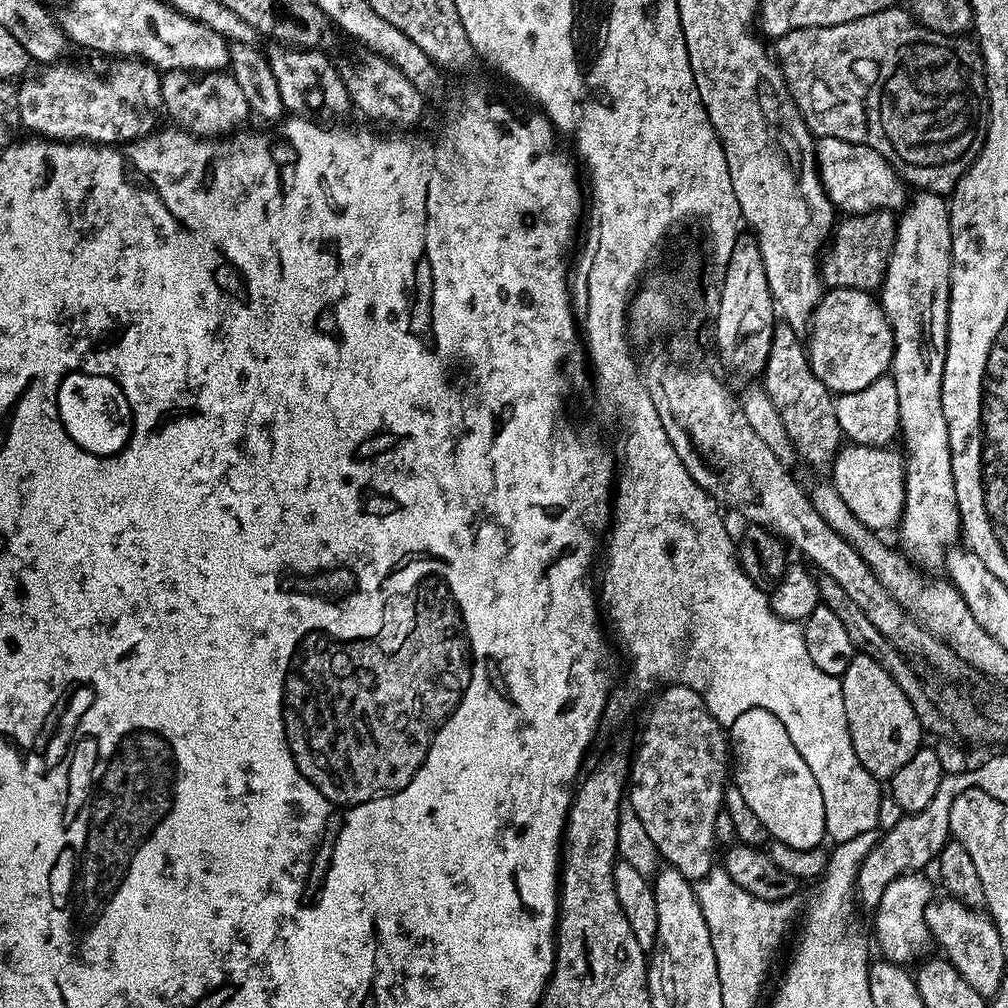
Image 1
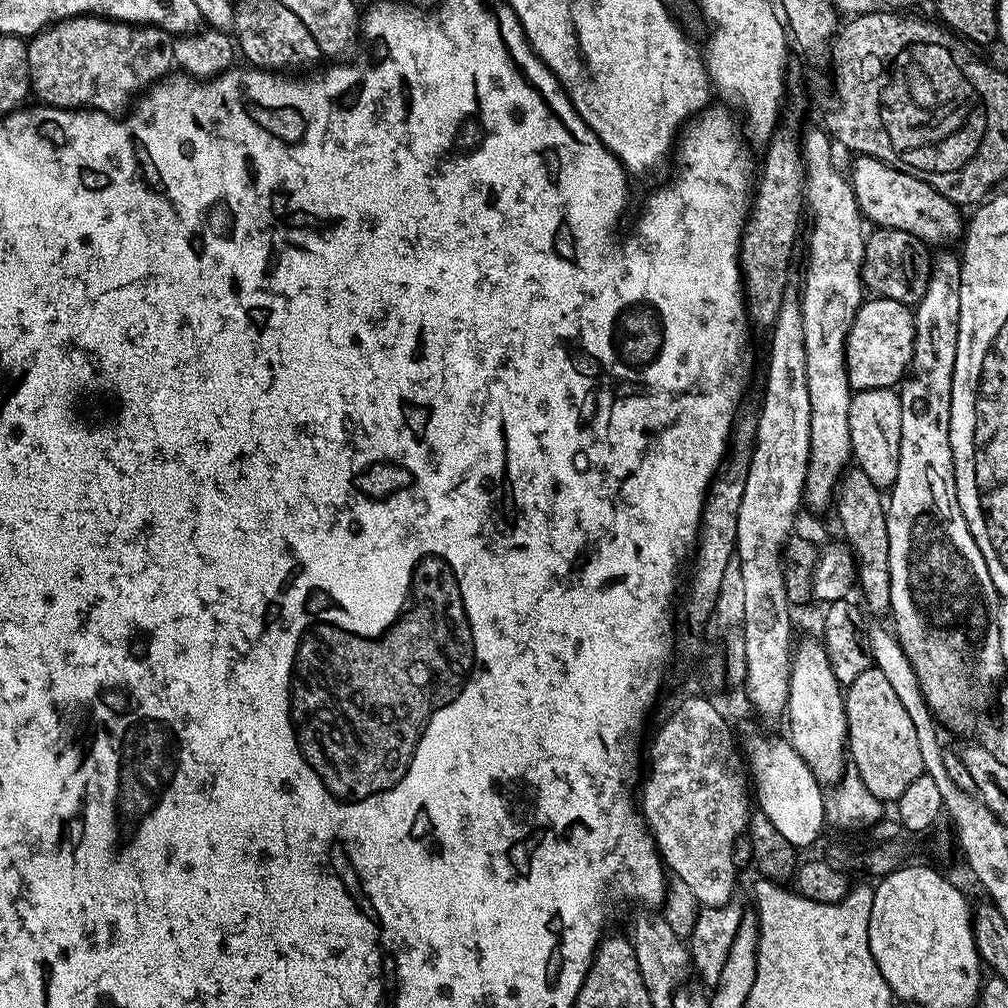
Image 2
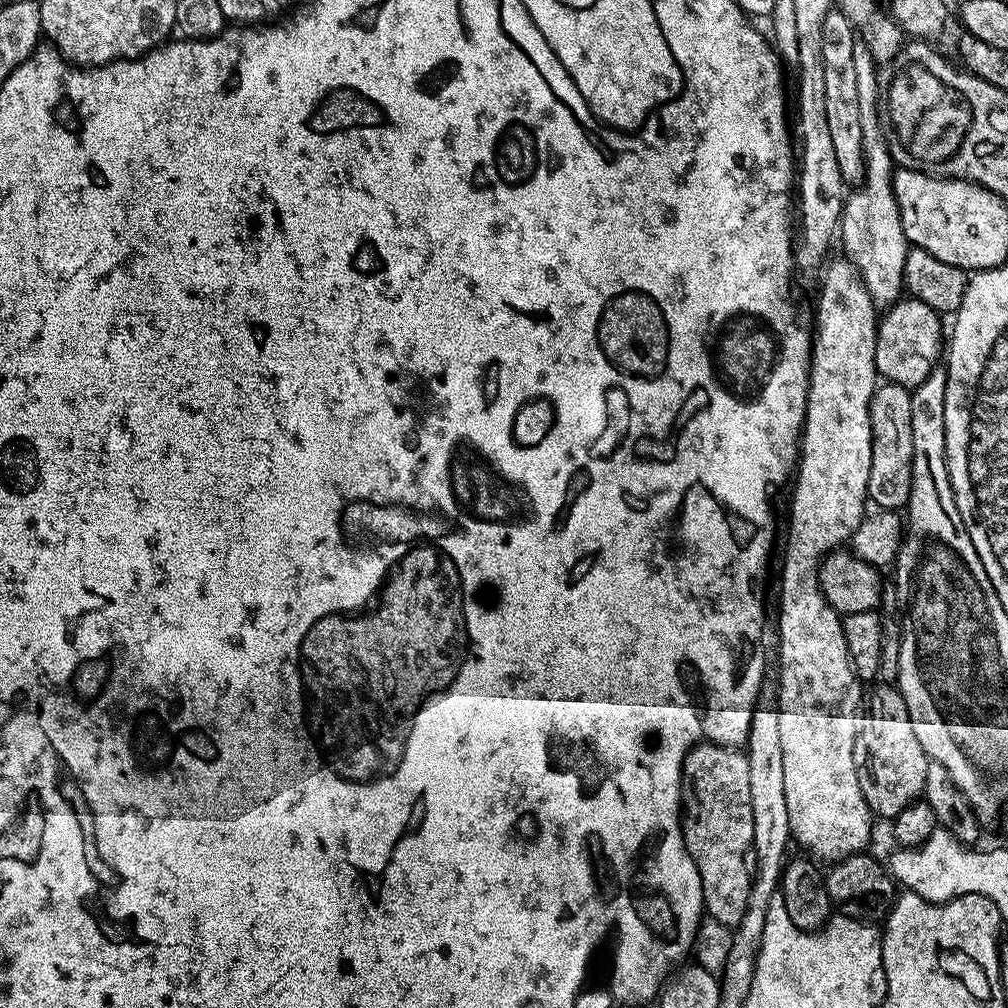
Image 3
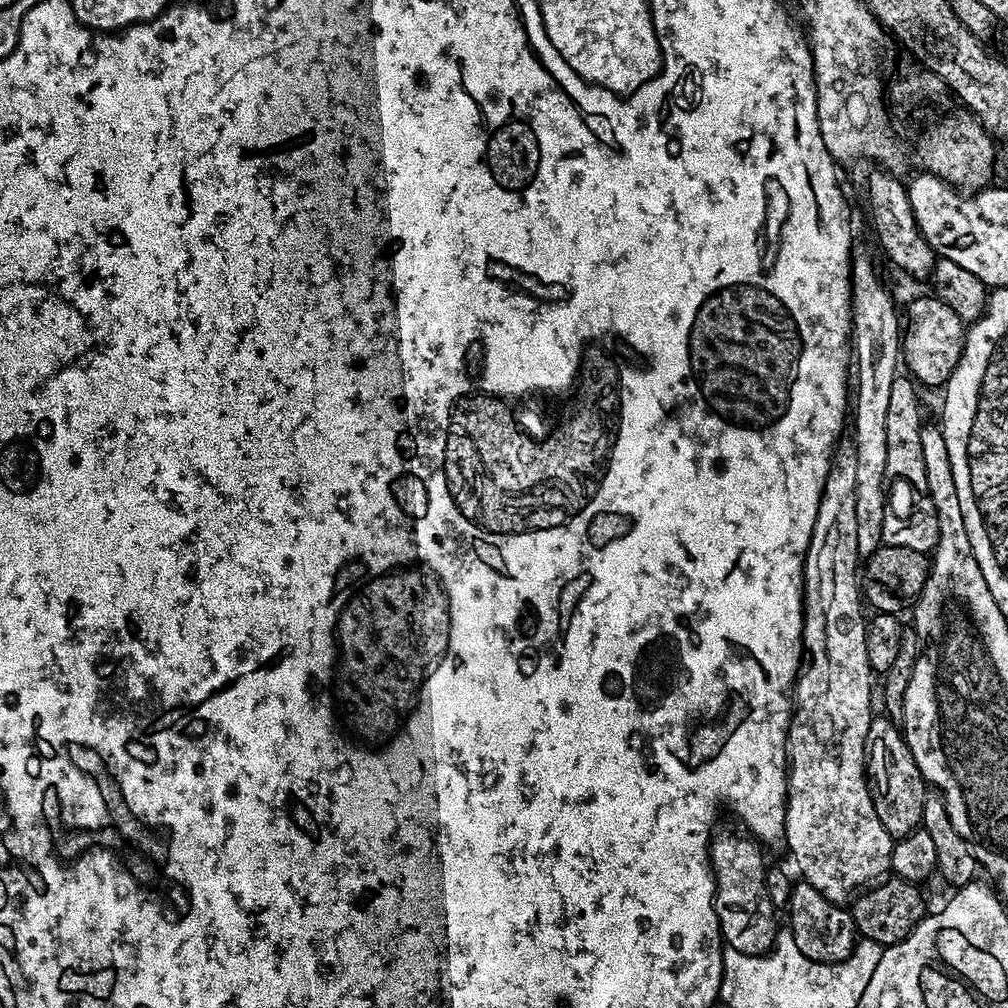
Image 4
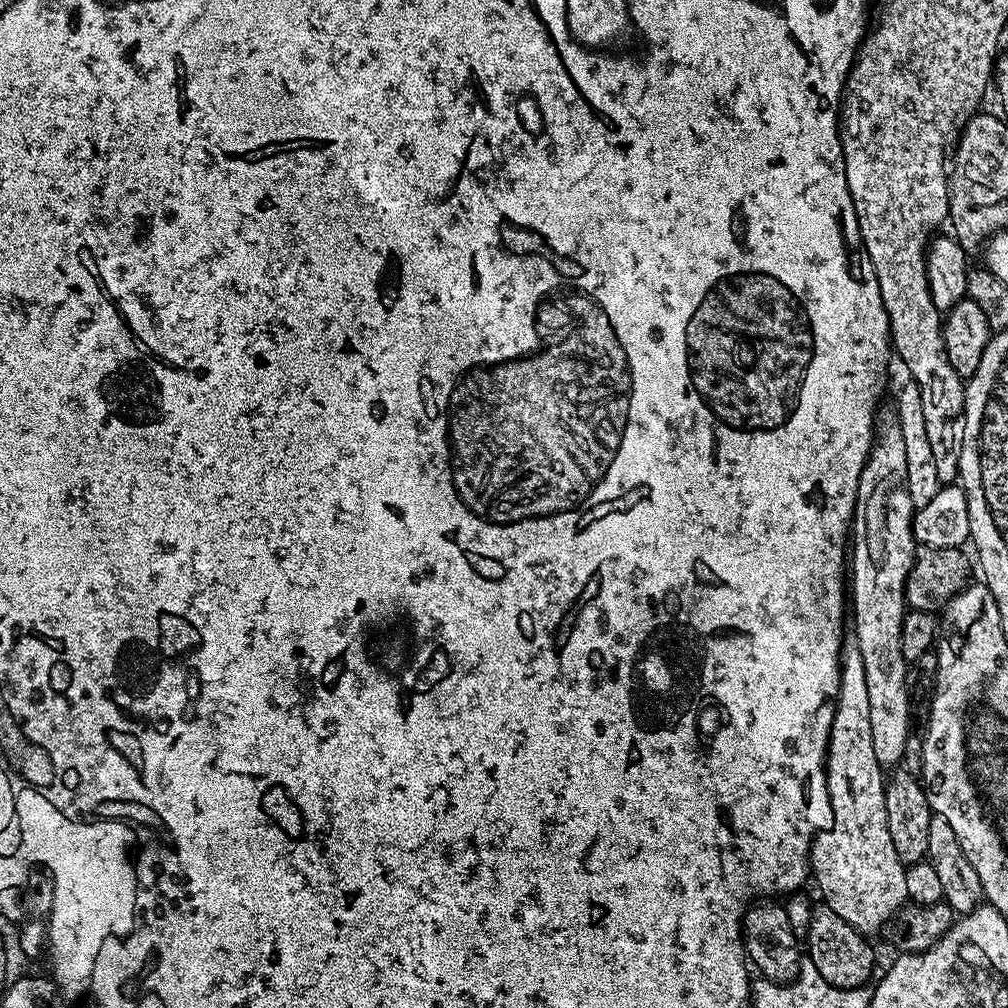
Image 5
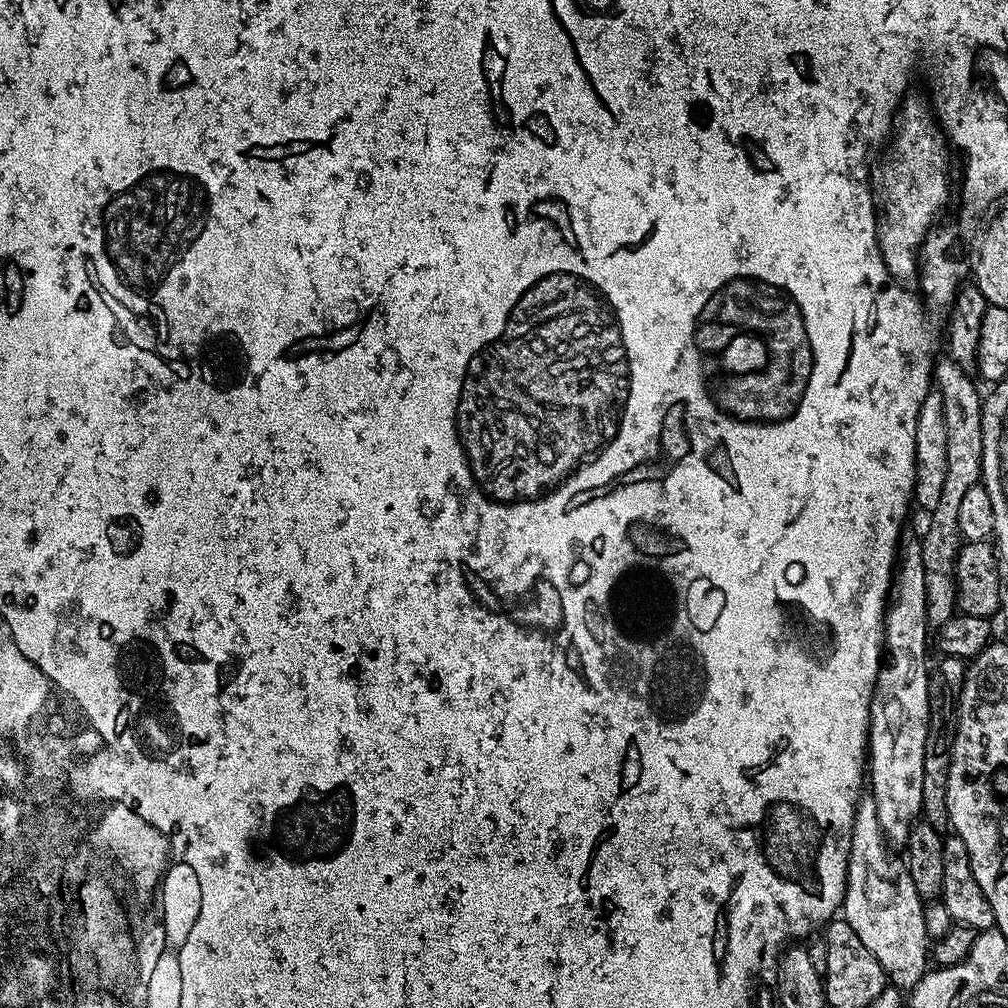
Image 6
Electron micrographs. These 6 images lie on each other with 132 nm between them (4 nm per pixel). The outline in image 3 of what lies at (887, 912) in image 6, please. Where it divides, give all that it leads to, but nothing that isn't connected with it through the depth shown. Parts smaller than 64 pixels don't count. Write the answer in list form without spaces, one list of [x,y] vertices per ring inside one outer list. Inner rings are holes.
[[[839,258],[832,265],[829,263],[823,269],[824,281],[820,284],[820,297],[816,300],[816,328],[812,342],[812,367],[808,374],[808,405],[804,415],[804,431],[800,437],[800,455],[798,467],[794,473],[792,488],[792,509],[788,512],[788,545],[784,548],[784,566],[780,578],[780,680],[778,679],[778,718],[779,738],[782,738],[782,770],[786,777],[786,810],[790,814],[790,830],[792,840],[800,843],[817,861],[839,862],[848,856],[854,856],[865,851],[868,839],[872,836],[872,820],[874,814],[868,809],[866,798],[862,794],[860,774],[858,771],[858,733],[862,719],[862,681],[854,674],[850,654],[844,637],[844,621],[840,613],[835,612],[826,602],[820,589],[820,561],[829,552],[835,552],[843,542],[851,541],[852,535],[858,530],[859,524],[865,520],[864,504],[869,503],[868,483],[870,482],[870,466],[872,465],[872,431],[870,430],[870,402],[878,387],[876,370],[876,325],[878,310],[872,303],[862,278],[856,272],[856,267],[847,258]]]

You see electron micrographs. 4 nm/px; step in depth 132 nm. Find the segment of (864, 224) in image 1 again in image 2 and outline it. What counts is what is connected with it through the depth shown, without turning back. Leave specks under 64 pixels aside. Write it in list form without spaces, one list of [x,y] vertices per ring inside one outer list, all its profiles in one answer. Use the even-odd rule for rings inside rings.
[[[876,228],[867,233],[860,278],[873,297],[914,306],[920,301],[922,294],[926,294],[931,276],[930,248],[923,240],[914,238],[914,234],[893,228]]]

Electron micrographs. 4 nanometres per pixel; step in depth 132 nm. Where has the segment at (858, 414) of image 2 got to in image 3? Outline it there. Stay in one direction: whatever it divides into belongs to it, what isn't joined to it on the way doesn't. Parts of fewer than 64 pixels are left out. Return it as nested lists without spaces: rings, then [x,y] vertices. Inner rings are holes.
[[[881,383],[870,402],[870,430],[872,431],[872,465],[868,483],[868,499],[880,510],[900,510],[907,505],[912,489],[912,459],[914,458],[914,434],[910,430],[910,402],[912,393],[907,388]]]

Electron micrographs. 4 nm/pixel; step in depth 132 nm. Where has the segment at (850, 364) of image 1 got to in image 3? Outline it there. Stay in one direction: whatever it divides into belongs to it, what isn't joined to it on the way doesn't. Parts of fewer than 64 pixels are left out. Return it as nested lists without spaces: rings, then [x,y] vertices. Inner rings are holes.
[[[901,298],[879,317],[876,325],[876,370],[887,383],[909,390],[916,388],[937,367],[942,356],[946,332],[940,329],[941,313],[935,312],[926,302]]]

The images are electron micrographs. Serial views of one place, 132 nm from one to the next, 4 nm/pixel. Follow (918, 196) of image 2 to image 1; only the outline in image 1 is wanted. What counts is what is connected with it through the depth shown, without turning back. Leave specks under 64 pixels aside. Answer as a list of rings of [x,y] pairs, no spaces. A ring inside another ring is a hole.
[[[821,136],[815,141],[816,170],[820,181],[837,213],[857,216],[881,210],[900,210],[905,207],[910,192],[900,175],[878,154],[865,144],[846,142],[842,138]]]

